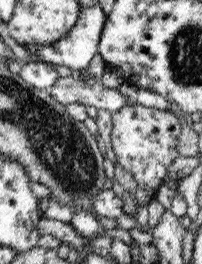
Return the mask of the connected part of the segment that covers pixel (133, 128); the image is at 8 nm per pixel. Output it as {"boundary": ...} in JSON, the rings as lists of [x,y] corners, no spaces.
{"boundary":[[[138,103],[122,107],[111,115],[113,124],[111,144],[116,160],[124,170],[132,173],[138,186],[150,187],[158,191],[168,179],[168,167],[178,157],[176,146],[182,129],[178,117],[166,113],[165,110],[143,107]]]}

